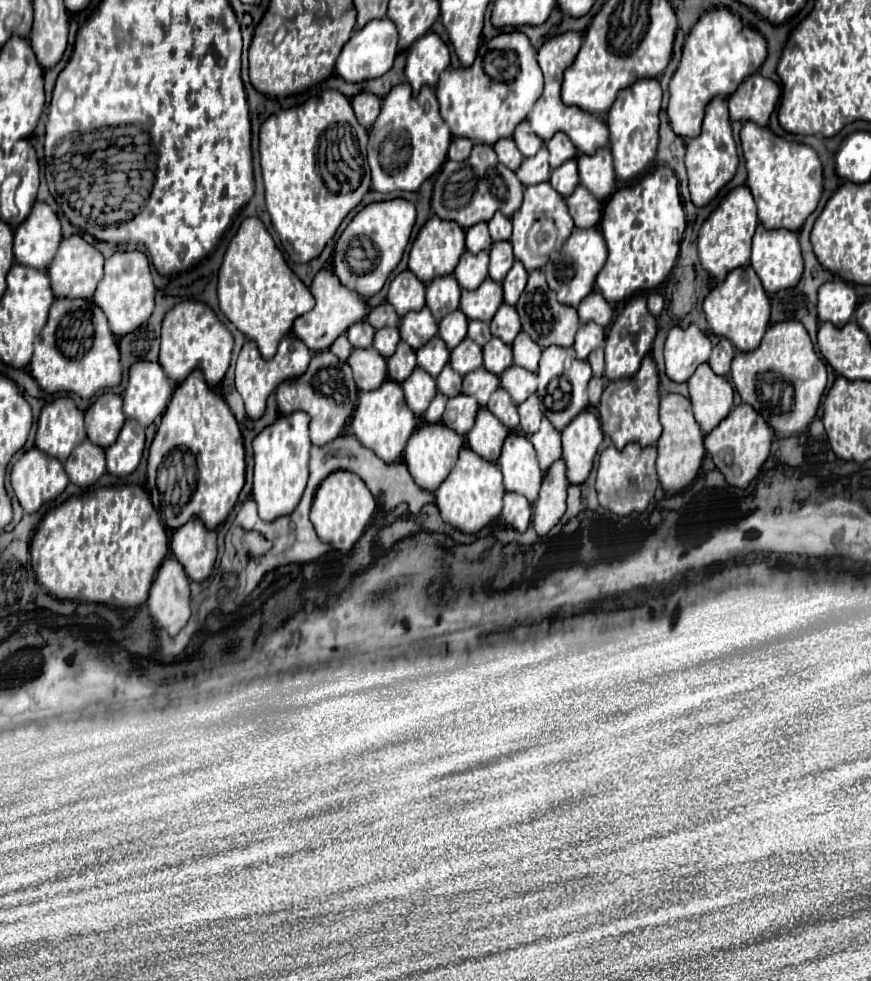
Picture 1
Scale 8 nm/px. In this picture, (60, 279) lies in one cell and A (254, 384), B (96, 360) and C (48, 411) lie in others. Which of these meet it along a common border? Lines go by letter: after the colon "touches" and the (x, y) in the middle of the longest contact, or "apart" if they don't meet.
A: apart
B: touches (73, 298)
C: apart

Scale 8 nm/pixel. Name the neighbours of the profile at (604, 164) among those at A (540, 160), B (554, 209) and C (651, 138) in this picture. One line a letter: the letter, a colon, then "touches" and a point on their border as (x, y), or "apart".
A: apart
B: apart
C: touches (613, 164)

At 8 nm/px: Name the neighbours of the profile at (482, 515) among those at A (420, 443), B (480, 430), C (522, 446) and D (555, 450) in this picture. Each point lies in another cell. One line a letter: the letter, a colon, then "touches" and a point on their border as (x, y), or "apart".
A: touches (451, 468)
B: touches (479, 454)
C: touches (502, 475)
D: apart

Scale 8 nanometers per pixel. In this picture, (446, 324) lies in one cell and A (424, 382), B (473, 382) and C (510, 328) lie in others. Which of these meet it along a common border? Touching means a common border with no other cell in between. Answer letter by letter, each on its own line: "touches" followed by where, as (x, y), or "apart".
A: apart
B: apart
C: apart

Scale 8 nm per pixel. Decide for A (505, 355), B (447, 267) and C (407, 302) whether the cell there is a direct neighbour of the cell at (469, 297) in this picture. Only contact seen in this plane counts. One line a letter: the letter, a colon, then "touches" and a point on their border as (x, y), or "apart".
A: apart
B: apart
C: apart

